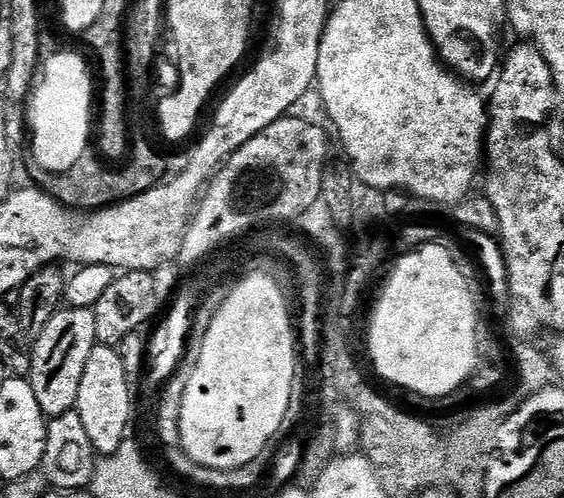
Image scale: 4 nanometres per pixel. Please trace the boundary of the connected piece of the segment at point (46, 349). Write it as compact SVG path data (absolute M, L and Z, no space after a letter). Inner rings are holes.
M86 307L61 308L50 324L35 335L30 381L45 416L57 418L62 416L62 412L76 409L82 372L86 372L86 359L96 345L95 312Z

